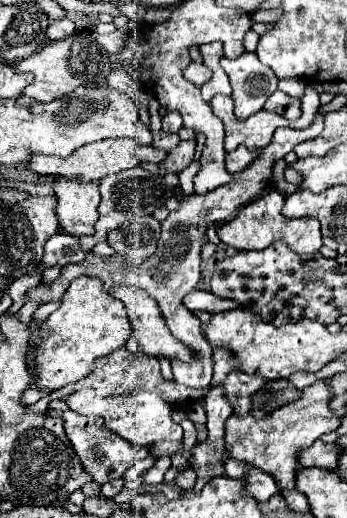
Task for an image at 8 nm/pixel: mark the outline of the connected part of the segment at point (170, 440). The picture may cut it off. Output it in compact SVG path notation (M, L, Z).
M84 388L66 398L70 410L80 414L98 414L106 420L106 428L116 432L118 436L130 440L138 446L148 446L150 450L156 450L152 454L156 456L172 456L174 450L182 450L182 428L170 418L172 406L162 400L158 392L150 390L138 390L134 394L116 394L116 396L98 396L94 388Z

